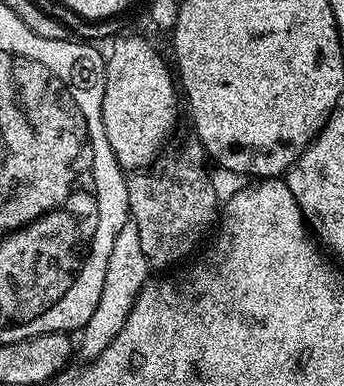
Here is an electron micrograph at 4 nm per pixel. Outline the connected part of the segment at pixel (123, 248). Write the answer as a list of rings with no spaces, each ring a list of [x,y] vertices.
[[[128,221],[117,232],[113,240],[113,252],[109,252],[109,265],[105,267],[105,285],[101,287],[101,300],[97,300],[97,308],[93,311],[93,316],[89,316],[87,325],[81,331],[83,337],[83,347],[78,347],[77,354],[83,360],[96,358],[103,349],[109,345],[121,332],[141,288],[149,280],[149,263],[145,252],[141,252],[141,236],[137,224]]]

